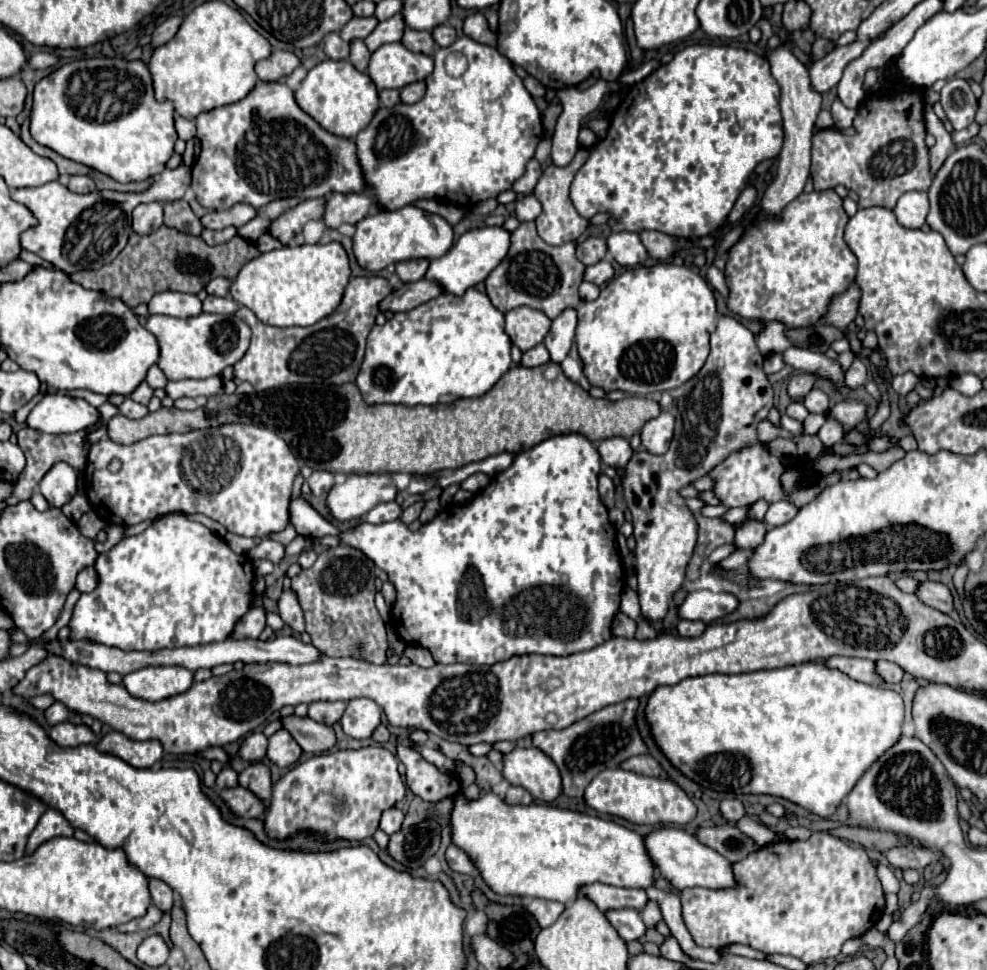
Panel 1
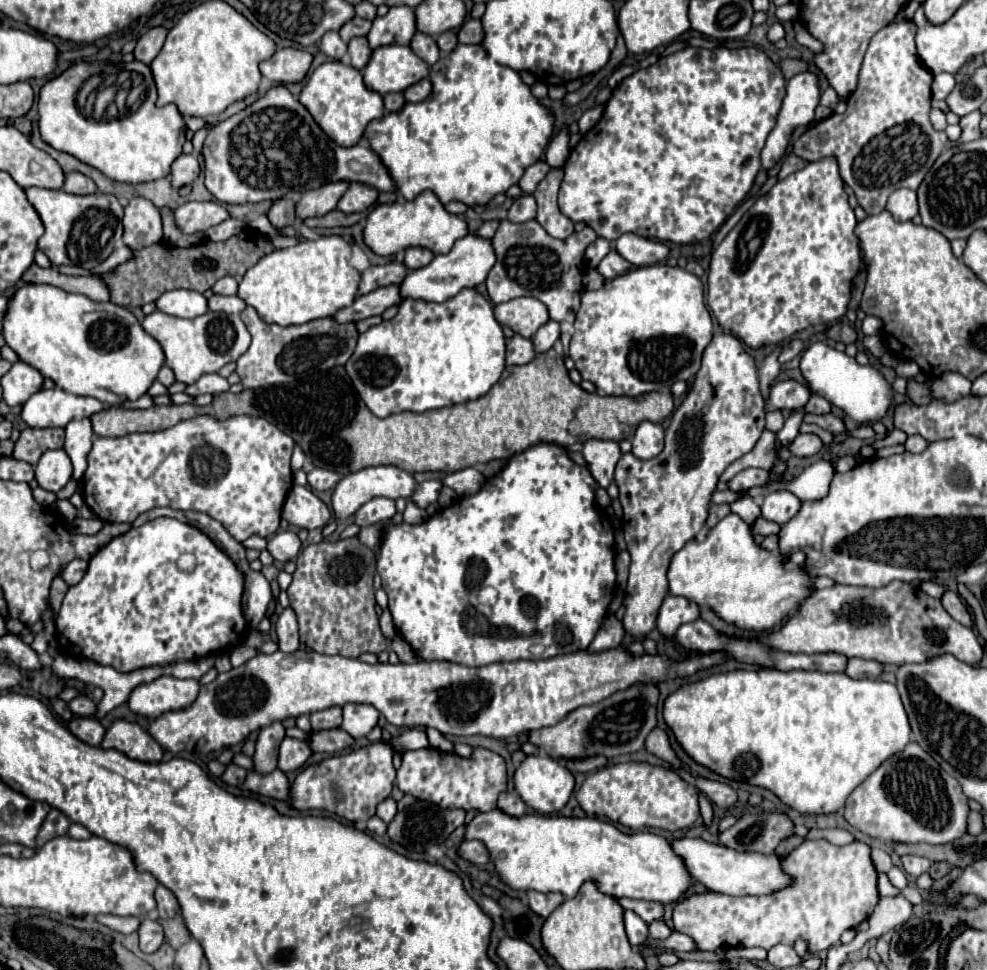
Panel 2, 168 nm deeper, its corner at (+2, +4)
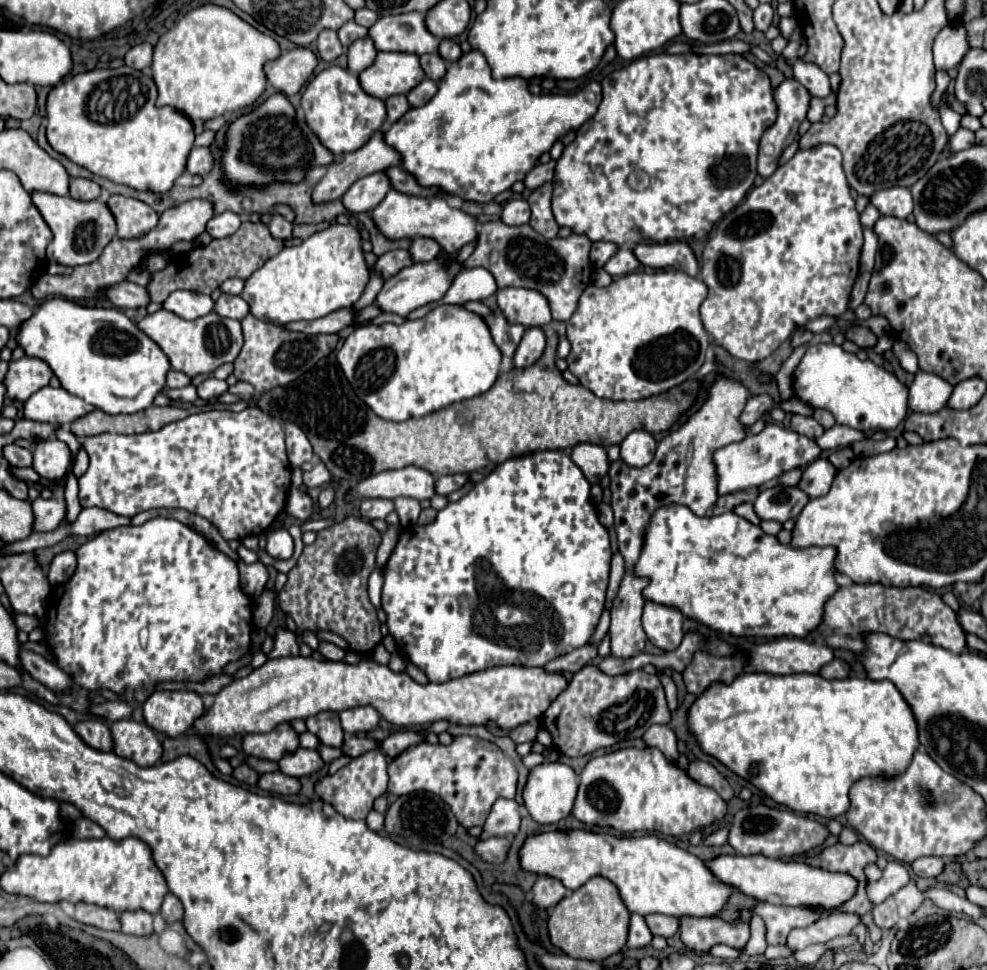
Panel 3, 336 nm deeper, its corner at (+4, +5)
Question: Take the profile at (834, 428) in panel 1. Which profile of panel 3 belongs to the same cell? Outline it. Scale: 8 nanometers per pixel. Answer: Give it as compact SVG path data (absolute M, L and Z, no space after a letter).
M770 423L760 433L756 433L756 435L746 433L746 437L742 441L730 443L714 453L712 463L714 463L716 475L718 475L718 495L756 489L756 487L764 485L766 481L776 479L782 473L788 473L796 467L806 467L820 455L822 455L822 449L816 445L816 441L808 439L806 435L798 435L790 429Z

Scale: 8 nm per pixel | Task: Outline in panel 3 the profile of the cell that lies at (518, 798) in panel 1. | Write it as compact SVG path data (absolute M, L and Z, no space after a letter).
M498 799L486 817L486 823L482 825L480 839L488 837L508 837L516 835L520 827L520 815L518 815L518 803L512 799Z

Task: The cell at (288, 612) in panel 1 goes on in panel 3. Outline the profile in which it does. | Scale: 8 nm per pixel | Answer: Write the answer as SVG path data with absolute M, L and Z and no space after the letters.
M278 629L274 637L274 649L268 653L268 659L280 659L280 657L296 657L298 655L298 643L296 635L288 629Z

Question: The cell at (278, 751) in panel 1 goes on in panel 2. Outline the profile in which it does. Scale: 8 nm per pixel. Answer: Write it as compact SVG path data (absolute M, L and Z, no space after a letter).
M286 736L282 740L282 744L280 744L280 750L278 750L278 768L282 772L298 770L298 768L302 768L306 764L310 754L312 754L312 750L308 748L306 742Z

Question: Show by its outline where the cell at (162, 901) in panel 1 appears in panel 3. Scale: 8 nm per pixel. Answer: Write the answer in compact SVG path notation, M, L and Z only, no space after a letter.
M168 893L166 899L164 899L164 903L162 903L160 915L162 915L162 919L164 919L166 923L176 923L176 921L180 921L182 915L184 915L184 909L182 909L180 899L178 899L176 895Z

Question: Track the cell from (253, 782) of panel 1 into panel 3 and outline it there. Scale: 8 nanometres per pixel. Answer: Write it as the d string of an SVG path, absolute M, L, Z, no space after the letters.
M282 723L270 733L250 733L242 739L242 751L246 755L266 761L280 761L284 755L294 753L298 745L298 733L290 723Z

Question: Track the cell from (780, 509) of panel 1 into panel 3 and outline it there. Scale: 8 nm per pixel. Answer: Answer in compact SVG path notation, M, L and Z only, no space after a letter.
M774 485L760 491L760 495L754 501L754 511L760 519L784 523L792 517L798 517L808 501L810 497L800 487Z

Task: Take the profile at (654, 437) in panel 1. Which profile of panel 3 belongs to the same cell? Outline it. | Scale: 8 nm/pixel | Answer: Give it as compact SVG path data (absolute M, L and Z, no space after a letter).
M640 429L632 431L622 443L620 443L620 459L630 465L630 467L644 467L650 463L656 451L656 441L654 437Z

